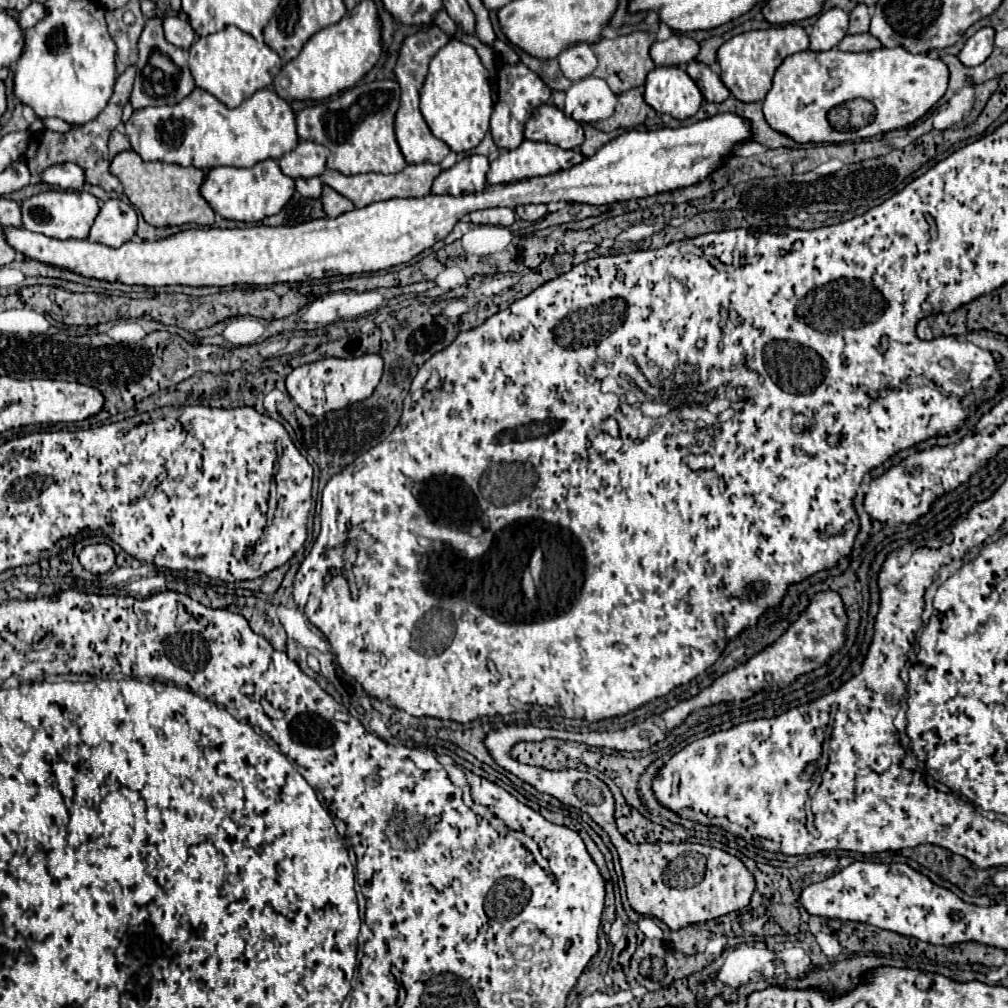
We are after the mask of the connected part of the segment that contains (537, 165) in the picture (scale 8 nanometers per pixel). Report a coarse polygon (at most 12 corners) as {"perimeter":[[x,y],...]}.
{"perimeter":[[524,141],[490,163],[488,183],[550,175],[582,163],[580,149]]}

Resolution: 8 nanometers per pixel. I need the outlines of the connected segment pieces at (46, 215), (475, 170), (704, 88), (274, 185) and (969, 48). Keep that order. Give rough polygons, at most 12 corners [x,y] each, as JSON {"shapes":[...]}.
{"shapes":[[[52,189],[22,203],[24,229],[86,239],[100,203]],[[470,155],[442,171],[432,193],[486,187],[488,157]],[[690,61],[686,73],[706,101],[722,103],[730,91],[708,65]],[[274,159],[206,171],[200,195],[216,215],[276,215],[294,181]],[[982,27],[962,47],[958,59],[976,67],[994,49],[994,29]]]}

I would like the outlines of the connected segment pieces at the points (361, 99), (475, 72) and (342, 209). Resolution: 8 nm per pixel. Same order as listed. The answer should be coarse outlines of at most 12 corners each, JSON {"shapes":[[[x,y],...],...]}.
{"shapes":[[[356,85],[296,113],[344,175],[398,173],[400,87]],[[452,37],[420,89],[430,131],[456,153],[484,139],[492,97],[474,47]],[[322,187],[324,213],[328,217],[354,209],[352,201],[338,191]]]}

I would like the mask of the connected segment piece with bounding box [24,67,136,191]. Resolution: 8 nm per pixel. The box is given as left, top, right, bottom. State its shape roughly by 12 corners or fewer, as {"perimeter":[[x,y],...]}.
{"perimeter":[[136,67],[114,85],[104,111],[68,133],[34,133],[24,155],[32,175],[76,163],[86,183],[116,191],[108,135],[120,125]]}

